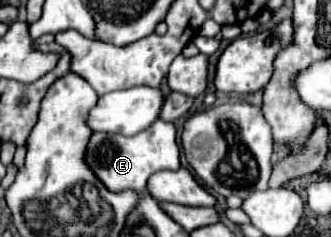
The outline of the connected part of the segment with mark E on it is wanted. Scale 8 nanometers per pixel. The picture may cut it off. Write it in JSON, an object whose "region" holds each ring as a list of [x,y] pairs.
{"region":[[[155,121],[155,125],[151,125],[151,129],[145,129],[143,133],[125,137],[125,135],[117,135],[117,133],[93,133],[91,141],[87,143],[87,165],[91,165],[91,171],[95,173],[95,177],[99,177],[99,181],[103,181],[103,185],[107,185],[107,189],[111,189],[113,193],[131,189],[137,191],[139,195],[145,191],[147,179],[157,173],[157,171],[165,171],[165,169],[179,169],[179,147],[175,141],[175,127],[173,123],[167,121]]]}

